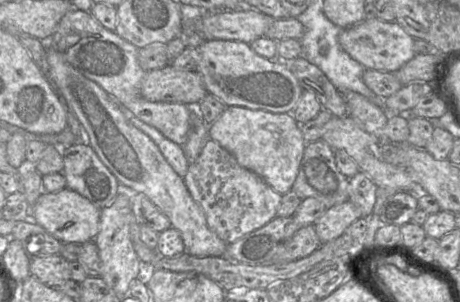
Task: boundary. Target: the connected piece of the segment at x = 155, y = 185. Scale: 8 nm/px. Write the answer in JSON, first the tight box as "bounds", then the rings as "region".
{"bounds":[47,46,227,257],"region":[[[48,46],[47,63],[49,68],[48,80],[84,127],[91,148],[119,183],[135,192],[145,194],[166,215],[172,227],[180,232],[185,253],[197,257],[223,256],[227,243],[208,227],[206,215],[201,206],[190,195],[184,179],[168,164],[158,146],[150,137],[130,122],[127,110],[97,83],[86,78],[79,70],[69,64],[59,52]]]}

